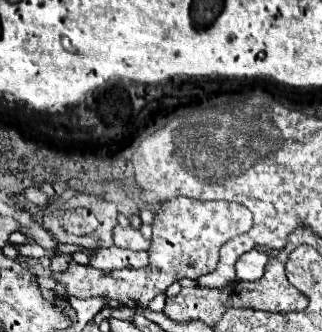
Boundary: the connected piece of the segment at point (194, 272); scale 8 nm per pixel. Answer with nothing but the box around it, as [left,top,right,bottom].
[68,196,252,308]

